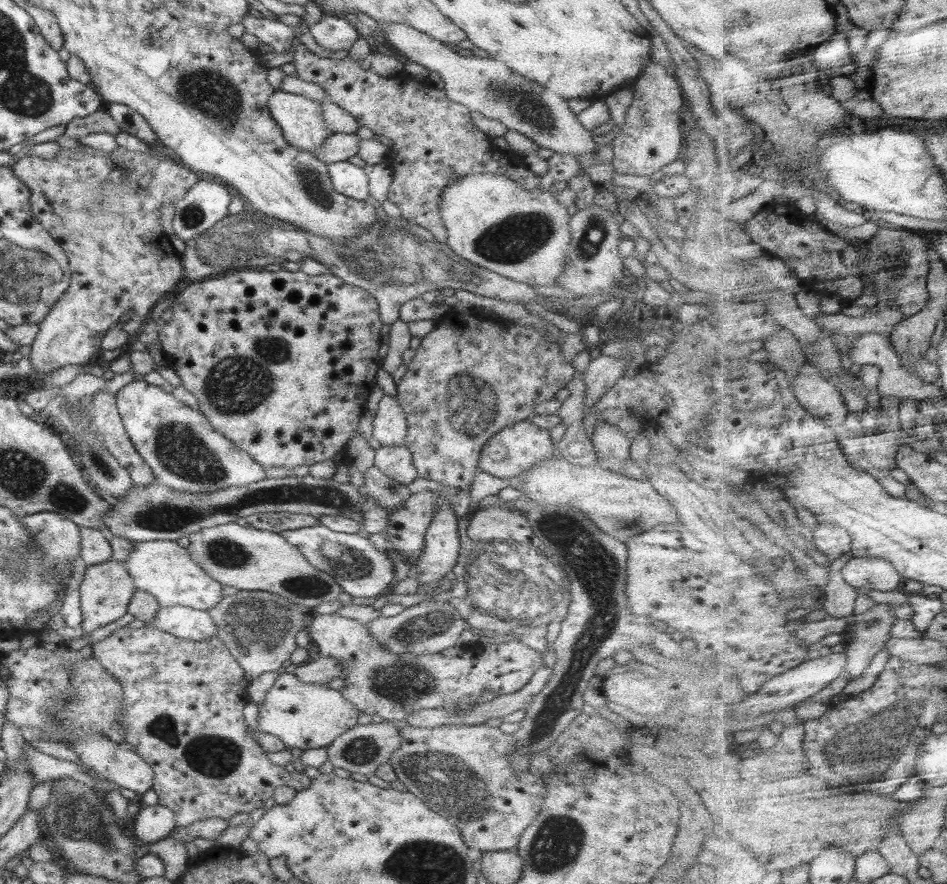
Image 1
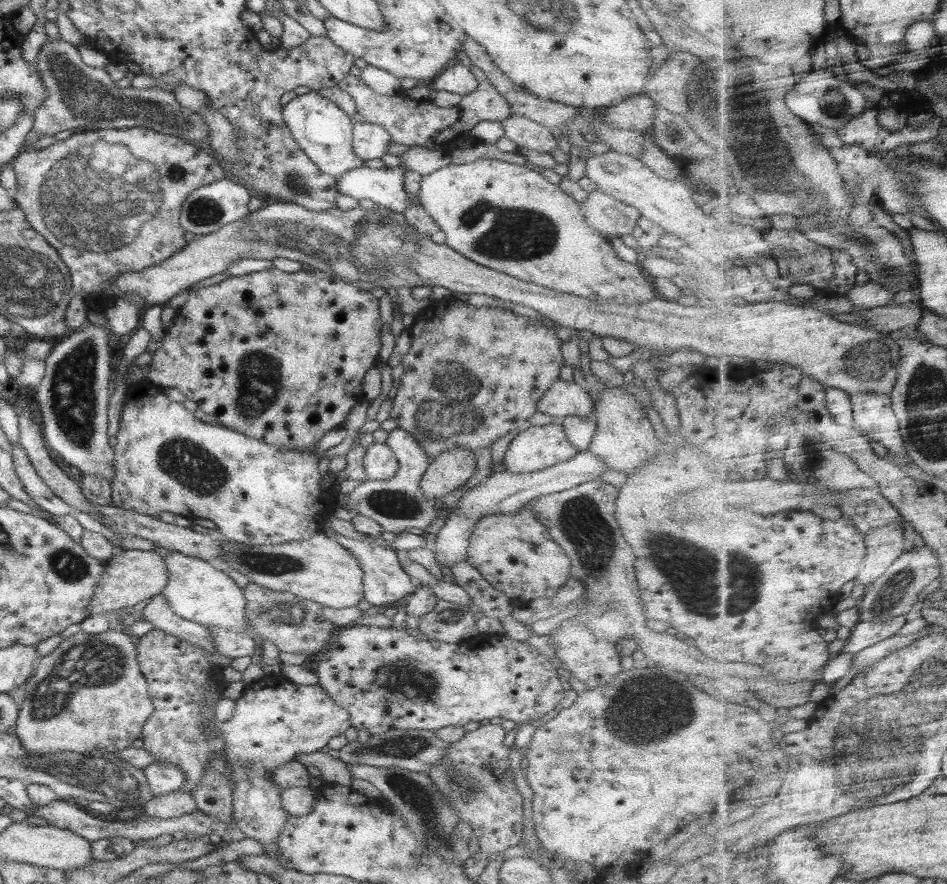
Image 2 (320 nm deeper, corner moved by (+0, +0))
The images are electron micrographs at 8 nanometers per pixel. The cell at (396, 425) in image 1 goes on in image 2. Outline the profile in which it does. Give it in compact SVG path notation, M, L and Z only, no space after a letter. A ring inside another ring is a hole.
M397 427L389 432L385 443L394 451L400 470L390 480L374 480L361 482L360 486L350 494L339 494L338 506L353 515L360 514L376 520L384 532L400 533L406 529L417 528L423 531L438 518L439 502L426 500L420 490L422 475L429 466L429 458L425 450L420 448L415 438L404 429Z

